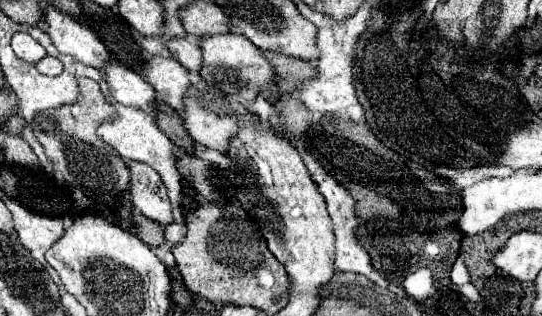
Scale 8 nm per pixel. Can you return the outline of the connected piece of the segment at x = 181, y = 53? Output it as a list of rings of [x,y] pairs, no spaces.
[[[174,38],[174,40],[168,40],[168,50],[174,54],[174,58],[186,66],[192,74],[200,74],[202,70],[202,52],[200,48],[196,46],[196,42],[190,42],[190,40],[182,40],[182,38]]]

